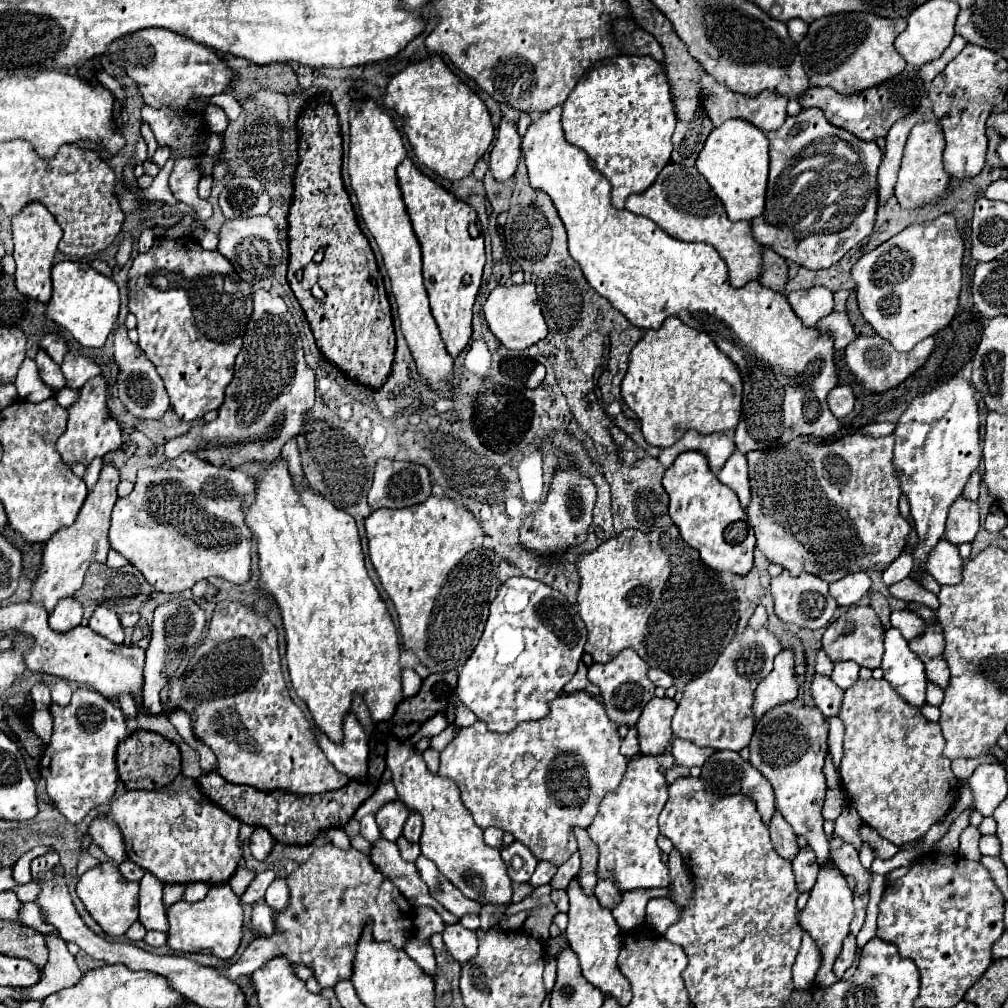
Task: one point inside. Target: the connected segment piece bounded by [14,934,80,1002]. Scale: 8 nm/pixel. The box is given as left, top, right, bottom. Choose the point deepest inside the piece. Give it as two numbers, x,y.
61,970

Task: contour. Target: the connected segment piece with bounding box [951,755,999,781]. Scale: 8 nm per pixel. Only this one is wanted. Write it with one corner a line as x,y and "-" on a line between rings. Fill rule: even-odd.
982,756
982,758
964,759
958,758
951,761
951,768
958,780
969,778
974,769
981,763
999,763
995,756

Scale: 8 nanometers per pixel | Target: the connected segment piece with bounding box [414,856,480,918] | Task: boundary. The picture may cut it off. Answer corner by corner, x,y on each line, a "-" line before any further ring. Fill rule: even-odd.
418,856
414,864
418,868
420,878
430,888
430,896
434,896
434,900
438,900
450,914
454,914
458,918
466,912
476,912
478,914
480,904
466,898
454,884
444,880
444,876
438,872
438,868
436,868
436,864
432,864
432,860
428,860
424,856

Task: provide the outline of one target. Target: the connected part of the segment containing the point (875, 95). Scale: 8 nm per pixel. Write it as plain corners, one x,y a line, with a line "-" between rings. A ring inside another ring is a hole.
908,66
906,72
880,84
880,86
868,88
868,90
864,90
860,94
852,94
852,96
840,96
832,88
808,88
798,98
798,102
802,108
820,108
824,112
824,116
828,118
828,122
852,132
860,140
876,140
878,136
886,136
890,124
894,124
900,116
906,116
906,112
912,112
926,96
924,84
916,78
914,68

